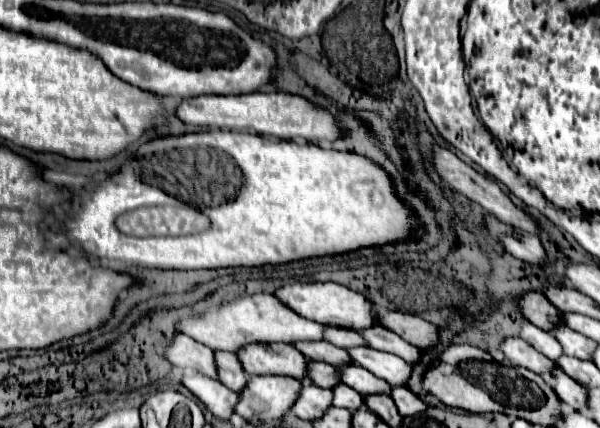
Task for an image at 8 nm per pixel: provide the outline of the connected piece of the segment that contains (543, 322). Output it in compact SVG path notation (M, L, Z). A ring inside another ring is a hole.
M529 292L523 298L517 300L517 304L521 306L525 318L535 324L541 330L555 330L557 326L563 324L563 312L559 308L555 308L543 294L539 292Z

